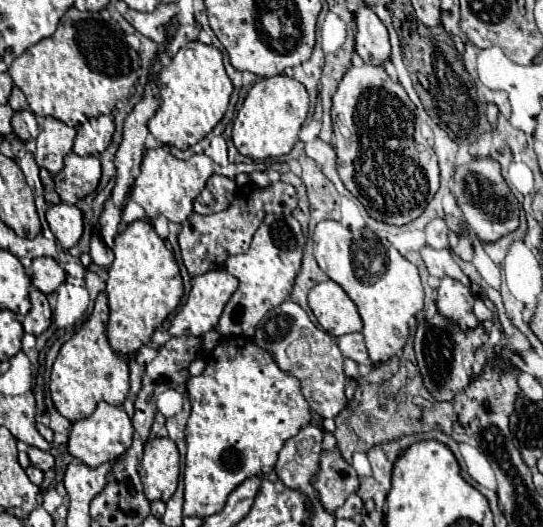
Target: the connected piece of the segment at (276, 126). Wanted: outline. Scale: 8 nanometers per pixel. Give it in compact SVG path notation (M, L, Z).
M286 74L262 78L250 88L242 108L238 110L238 116L232 126L232 142L240 154L252 160L284 156L292 150L294 142L298 140L302 122L308 118L308 110L310 96L304 84L300 84L296 78L290 78Z

